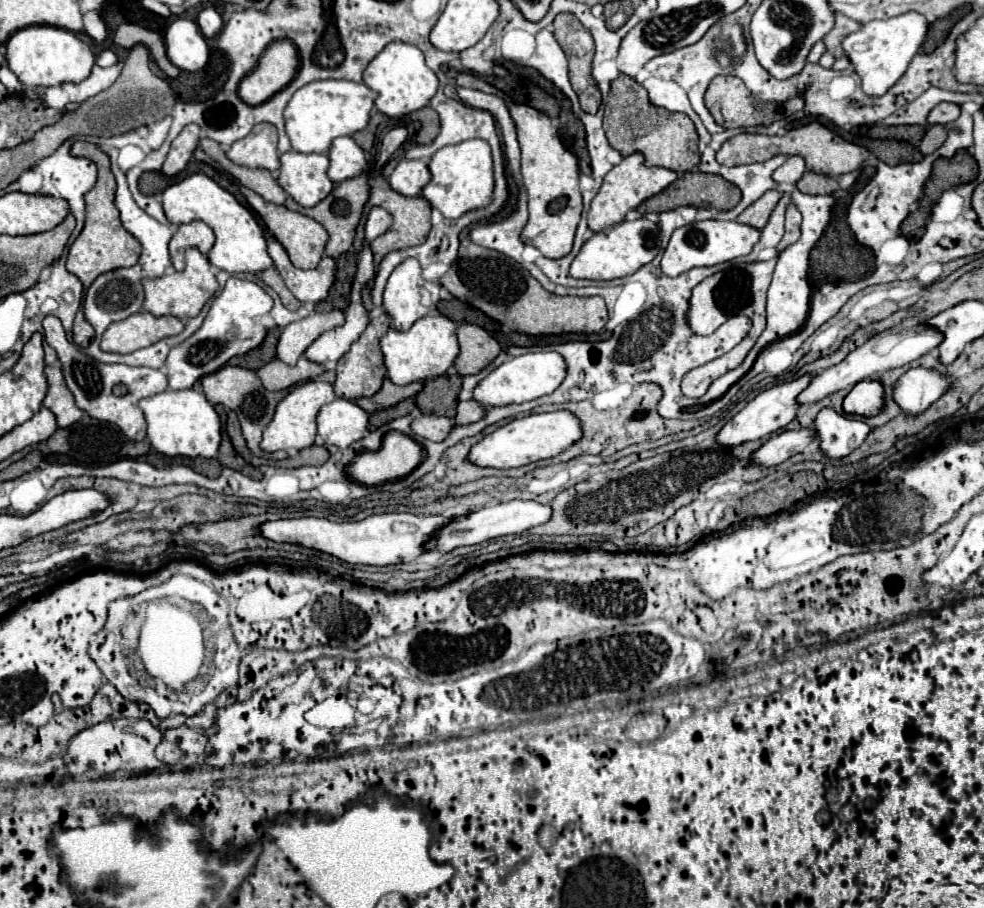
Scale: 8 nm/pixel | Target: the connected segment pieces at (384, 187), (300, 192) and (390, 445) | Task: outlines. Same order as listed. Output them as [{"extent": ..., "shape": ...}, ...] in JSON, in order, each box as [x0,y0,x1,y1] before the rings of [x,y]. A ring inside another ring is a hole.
[{"extent":[367,174,431,266],"shape":[[[379,174],[371,180],[371,192],[369,192],[369,200],[367,200],[367,206],[381,206],[385,208],[391,216],[393,216],[393,224],[391,228],[383,234],[383,236],[377,236],[373,242],[371,242],[371,250],[373,250],[373,262],[375,266],[383,260],[383,256],[387,252],[393,252],[393,250],[401,250],[401,248],[409,248],[409,246],[417,246],[417,244],[423,244],[423,240],[427,238],[427,232],[431,230],[431,206],[427,204],[427,200],[423,196],[413,196],[413,198],[407,198],[407,196],[401,196],[399,192],[391,190],[389,182]]]},{"extent":[277,152,333,206],"shape":[[[285,152],[281,154],[277,182],[301,206],[315,206],[333,190],[333,182],[327,178],[327,168],[327,154]]]},{"extent":[347,430,423,486],"shape":[[[391,430],[383,436],[383,444],[377,452],[359,452],[359,456],[355,456],[351,464],[347,464],[347,478],[363,486],[377,486],[383,482],[401,480],[403,476],[413,472],[421,462],[423,462],[423,446],[413,438],[397,430]]]}]

